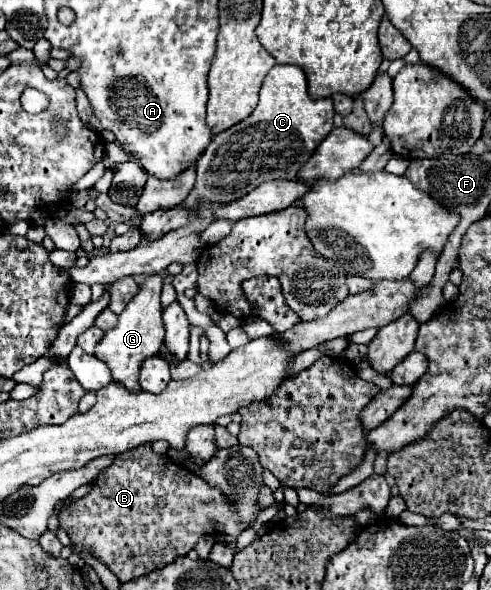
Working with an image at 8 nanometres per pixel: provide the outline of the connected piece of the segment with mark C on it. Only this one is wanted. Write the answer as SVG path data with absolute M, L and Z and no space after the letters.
M275 65L267 73L267 77L261 85L259 103L257 103L255 111L247 119L243 119L241 123L225 129L223 133L213 135L209 147L199 157L199 161L197 161L197 181L195 181L193 191L185 199L187 207L197 207L201 197L215 201L215 203L229 203L233 199L239 199L241 195L247 195L249 191L253 191L255 187L259 187L265 181L295 179L299 169L309 159L305 155L311 155L317 149L317 145L333 129L333 115L335 115L335 111L333 111L331 99L313 101L309 97L305 73L297 65Z

